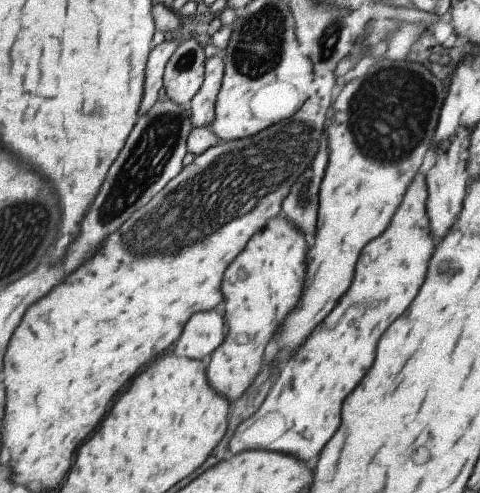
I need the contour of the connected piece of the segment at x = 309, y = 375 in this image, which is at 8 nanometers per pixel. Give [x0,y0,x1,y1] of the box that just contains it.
[228,169,435,462]

